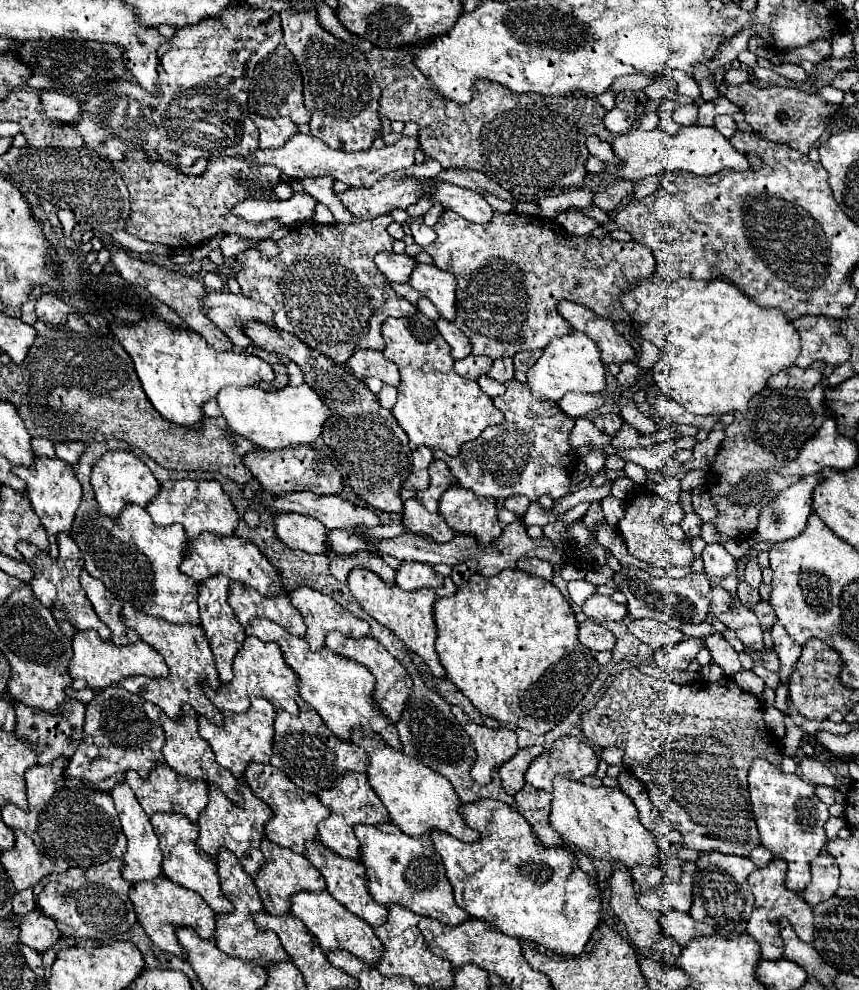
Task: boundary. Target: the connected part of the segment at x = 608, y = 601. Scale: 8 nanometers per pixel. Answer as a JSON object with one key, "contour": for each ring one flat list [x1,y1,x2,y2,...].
{"contour":[[593,594,589,596,583,606,581,606,583,614,595,622,607,622,607,620,613,620,613,622,619,622,627,616,627,608,623,604,617,604,613,602,613,598,609,596,601,596,601,594]]}

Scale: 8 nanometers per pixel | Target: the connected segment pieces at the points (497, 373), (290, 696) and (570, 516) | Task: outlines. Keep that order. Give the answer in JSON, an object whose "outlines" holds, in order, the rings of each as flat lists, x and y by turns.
{"outlines":[[[499,358,499,362,493,362,493,368,489,372,489,378,505,384,505,382,513,380,513,374,515,374,513,360,511,358]],[[247,636,243,642,243,648,237,652,233,660,233,680,227,684,219,684,217,690,203,684,203,692,219,710,247,712,251,698,261,696,261,698,267,698,275,708,281,708,289,714,299,712,295,702,295,696,299,694,295,672,285,664,283,654,275,642,263,642,257,636]],[[581,502,581,504,577,504,575,508,571,508,565,516,562,516,559,521,564,524,568,524,569,522,573,522,575,518,583,518,585,516,585,512,587,512,587,508,589,508,589,502]]]}

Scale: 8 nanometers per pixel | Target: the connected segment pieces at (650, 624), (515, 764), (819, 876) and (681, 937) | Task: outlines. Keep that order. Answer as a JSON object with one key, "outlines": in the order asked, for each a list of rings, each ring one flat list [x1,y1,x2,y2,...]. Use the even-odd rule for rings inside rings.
{"outlines":[[[633,620,629,626,631,634,635,634,641,642,649,644,653,650,659,650,663,646,675,646,683,640,683,634,675,628,671,628,665,622,659,620]],[[527,746,527,748,521,748,511,760,507,760,499,768,499,776,501,776,501,782,503,782,503,790,507,794,513,796,515,792,519,792,525,786,523,774,529,768,529,764,537,756,541,756,541,754,545,754,545,748,541,748,541,746]],[[821,854,811,862,811,884,801,894,801,898,809,906,817,906,825,900,829,900,837,888,839,888,839,868,835,866,835,860,829,854]],[[679,912,659,916,659,924,661,924,661,930,667,936,671,936,673,940,677,940,681,946,687,946,697,936,715,934,713,926,709,926,705,922,697,922,689,914,679,914]]]}

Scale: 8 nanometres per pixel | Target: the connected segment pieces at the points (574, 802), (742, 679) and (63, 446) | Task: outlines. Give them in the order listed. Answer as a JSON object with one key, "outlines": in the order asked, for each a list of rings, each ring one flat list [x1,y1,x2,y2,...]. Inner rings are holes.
{"outlines":[[[555,778,553,804,551,804,551,828,559,832,567,842,575,844,583,854,591,858,603,858,619,862,625,868,637,864,655,866,659,864,653,834,639,822,639,812,633,800,619,788,591,788,583,782,571,782,569,778]],[[741,670,739,674,733,676,733,680,735,680,737,686,743,688,745,692,751,692,751,694,755,694,755,696,761,696,761,694,763,694,763,688,765,688,763,680,761,680,759,676,755,676,753,672,749,672,749,670]],[[55,442,55,456,65,460,67,464,75,466,79,460,79,454,83,454,85,444,83,442]]]}

